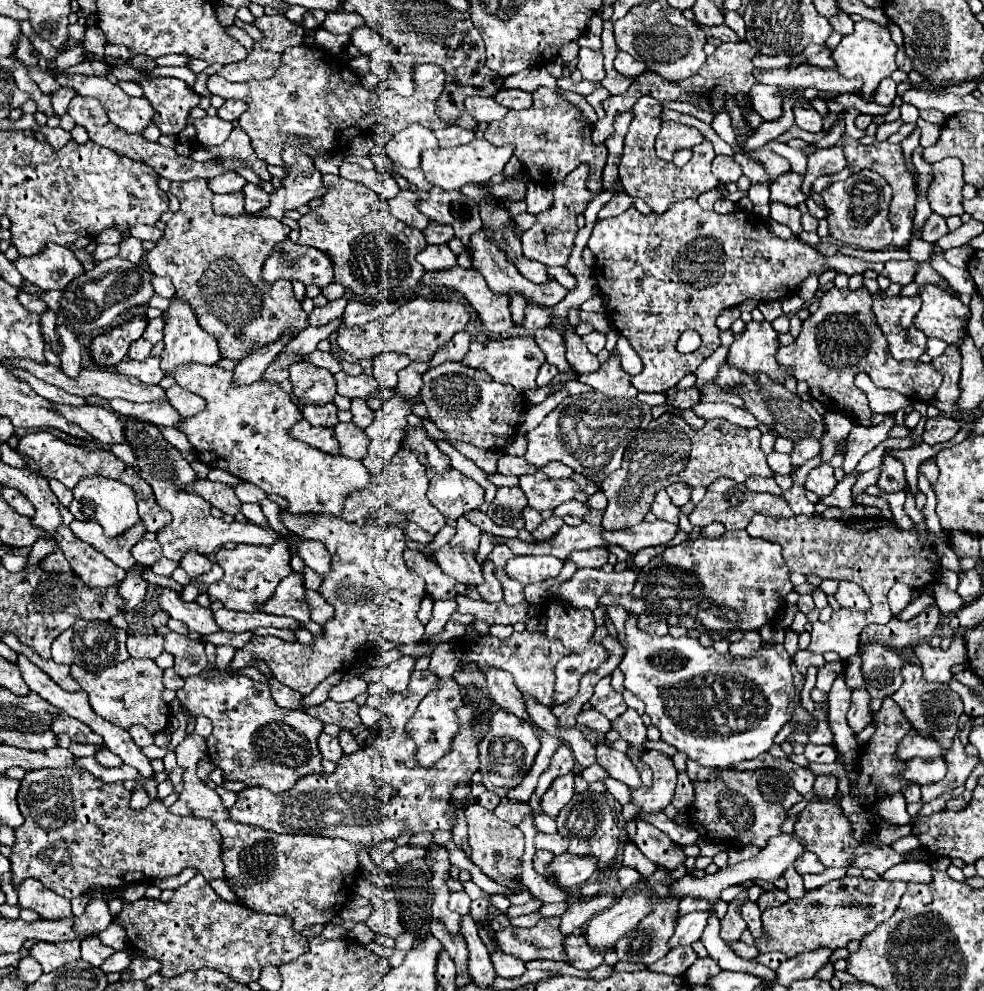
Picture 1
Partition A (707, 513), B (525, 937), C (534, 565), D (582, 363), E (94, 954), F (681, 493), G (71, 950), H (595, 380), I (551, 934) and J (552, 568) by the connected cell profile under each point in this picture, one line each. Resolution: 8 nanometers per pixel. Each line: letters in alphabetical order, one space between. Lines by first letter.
A
B I
C J
D
E
F
G
H

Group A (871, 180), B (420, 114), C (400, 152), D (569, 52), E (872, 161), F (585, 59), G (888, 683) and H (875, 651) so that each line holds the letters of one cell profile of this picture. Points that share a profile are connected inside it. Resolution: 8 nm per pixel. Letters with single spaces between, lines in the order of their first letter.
A
B
C
D
E
F
G H

